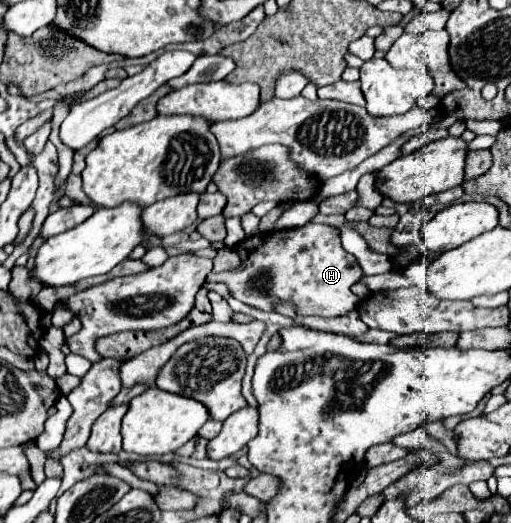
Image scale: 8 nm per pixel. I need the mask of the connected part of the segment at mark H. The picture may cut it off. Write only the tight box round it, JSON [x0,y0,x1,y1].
[205,224,363,318]

